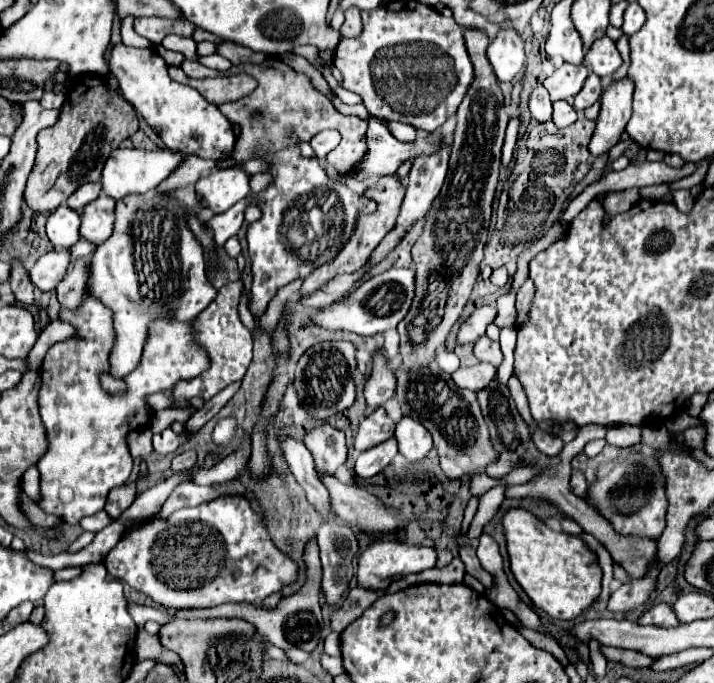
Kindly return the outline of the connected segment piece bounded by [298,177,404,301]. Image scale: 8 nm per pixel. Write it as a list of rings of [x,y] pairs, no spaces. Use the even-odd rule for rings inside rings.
[[[380,177],[376,183],[368,185],[368,189],[364,191],[364,195],[368,195],[370,199],[374,199],[378,203],[376,213],[372,213],[372,215],[360,215],[360,223],[356,225],[356,231],[354,231],[352,239],[344,245],[344,249],[340,251],[340,255],[336,255],[336,259],[332,263],[318,267],[308,279],[304,279],[304,283],[300,287],[300,293],[298,293],[298,301],[304,299],[304,297],[308,297],[308,295],[312,295],[314,291],[318,291],[324,283],[328,283],[336,275],[358,271],[368,261],[370,253],[378,247],[378,243],[384,239],[384,235],[396,225],[396,217],[398,217],[402,199],[404,199],[404,185],[402,185],[402,181],[398,177]]]

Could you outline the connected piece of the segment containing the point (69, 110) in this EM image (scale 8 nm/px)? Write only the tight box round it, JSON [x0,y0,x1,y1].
[24,75,138,213]

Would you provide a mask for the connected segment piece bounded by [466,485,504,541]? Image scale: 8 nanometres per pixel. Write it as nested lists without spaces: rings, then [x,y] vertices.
[[[502,485],[492,487],[490,491],[486,491],[486,493],[480,497],[478,513],[476,513],[476,517],[472,519],[470,529],[468,529],[468,533],[466,533],[466,539],[468,539],[468,541],[478,539],[478,537],[482,535],[482,527],[494,517],[494,513],[498,511],[498,507],[500,507],[502,501],[504,501],[504,487],[502,487]]]

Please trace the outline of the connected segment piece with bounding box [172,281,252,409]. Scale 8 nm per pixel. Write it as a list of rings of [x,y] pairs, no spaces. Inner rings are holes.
[[[234,281],[224,285],[216,299],[194,319],[192,323],[192,337],[194,341],[208,353],[210,367],[200,373],[194,379],[180,381],[172,389],[172,407],[174,409],[188,409],[192,397],[212,399],[216,393],[220,393],[224,387],[228,387],[234,381],[240,381],[244,377],[244,371],[248,369],[248,363],[252,361],[252,333],[242,325],[238,317],[238,297],[242,291],[242,283]]]

